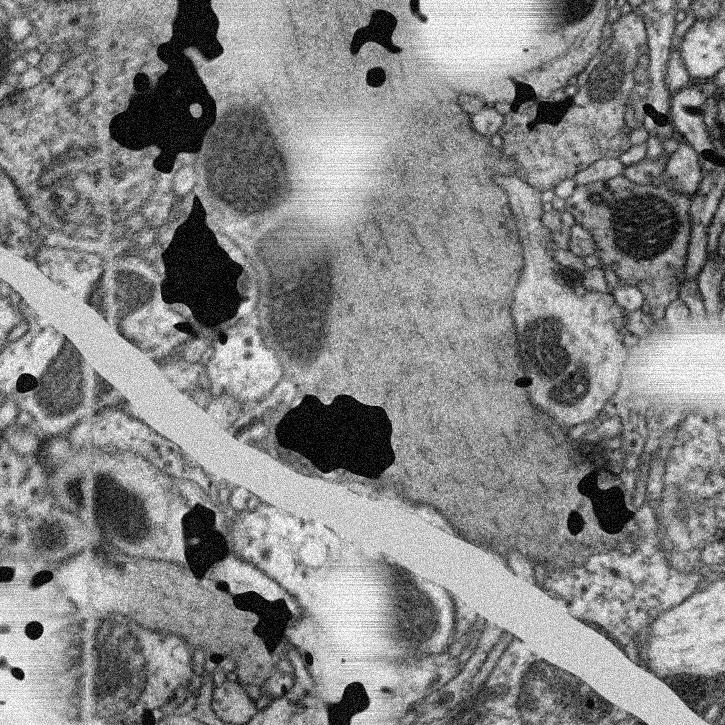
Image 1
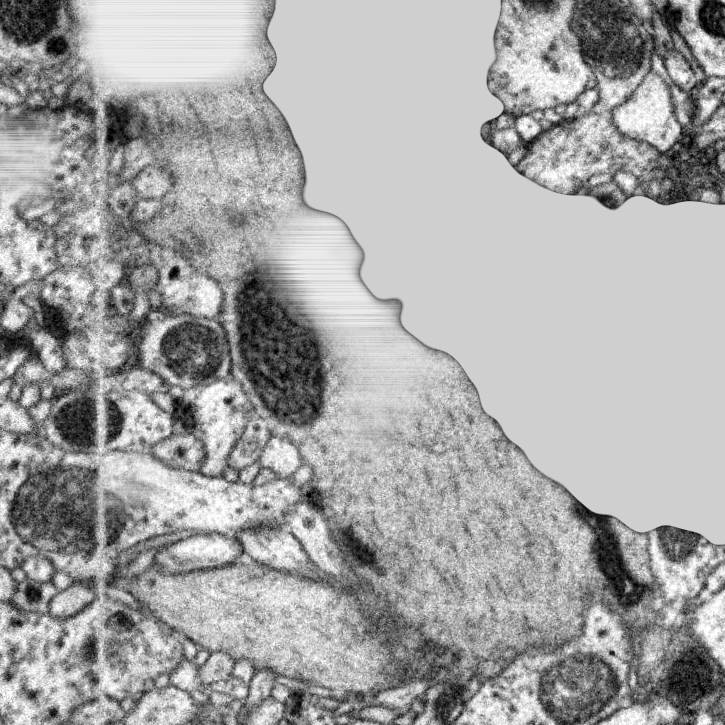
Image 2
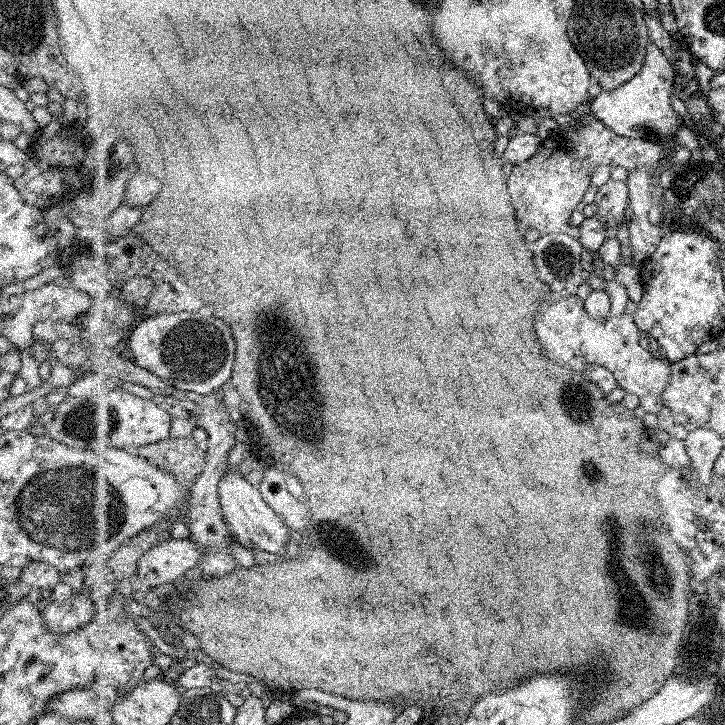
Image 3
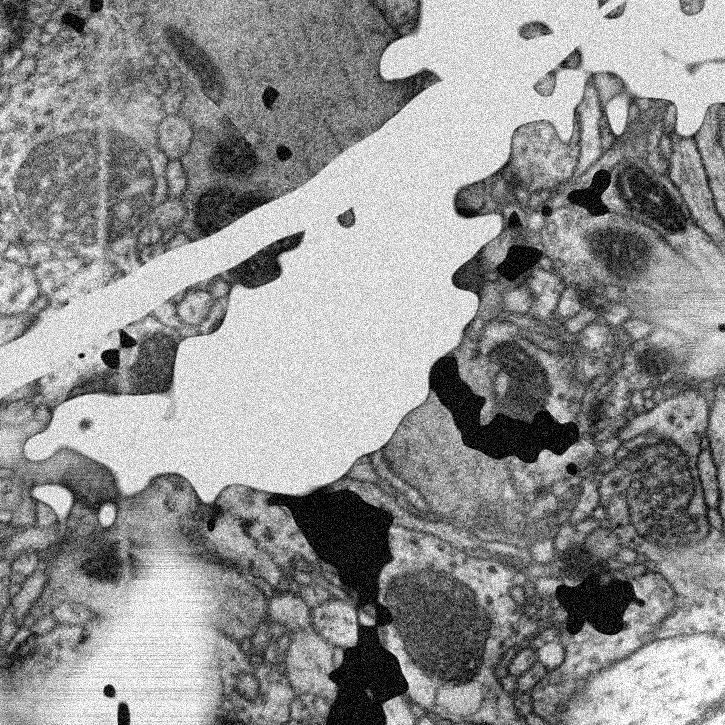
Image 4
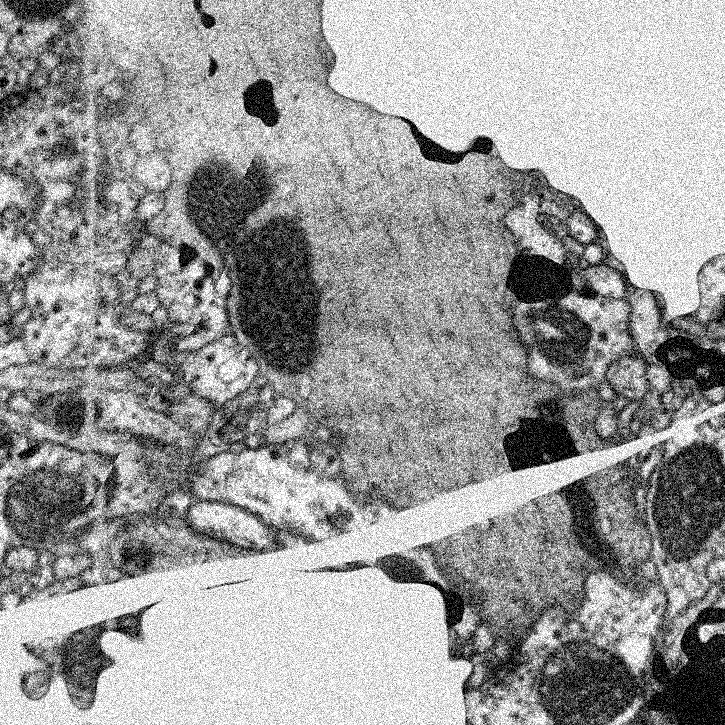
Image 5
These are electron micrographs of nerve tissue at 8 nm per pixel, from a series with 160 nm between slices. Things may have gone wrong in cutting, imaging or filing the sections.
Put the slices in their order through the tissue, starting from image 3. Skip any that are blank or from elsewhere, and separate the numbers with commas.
3, 2, 5, 1, 4

